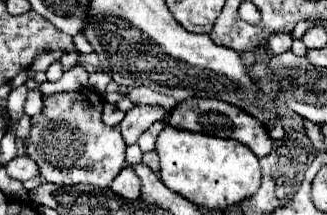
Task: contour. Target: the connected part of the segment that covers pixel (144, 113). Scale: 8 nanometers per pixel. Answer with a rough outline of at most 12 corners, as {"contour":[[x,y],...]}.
{"contour":[[137,105],[119,125],[125,145],[137,143],[157,119],[161,107]]}

